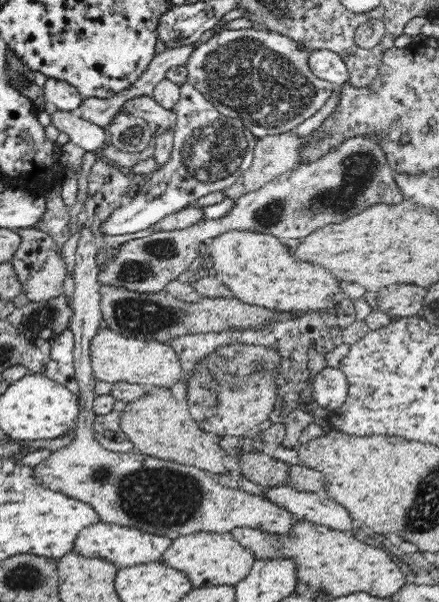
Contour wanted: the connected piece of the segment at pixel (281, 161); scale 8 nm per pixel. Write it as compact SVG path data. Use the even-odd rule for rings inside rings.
M292 131L257 139L250 168L238 176L234 184L220 190L220 193L224 193L224 198L235 200L247 192L262 188L287 170L291 171L298 165L298 150L302 142L304 137L294 135Z

